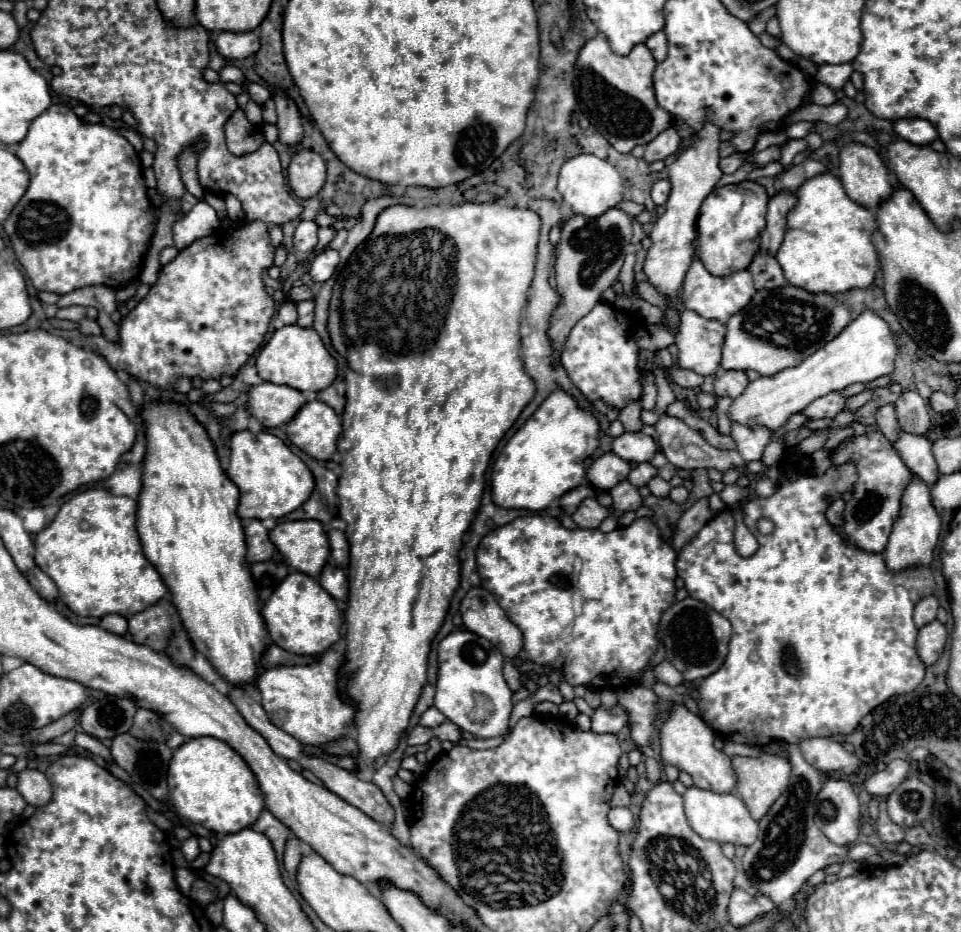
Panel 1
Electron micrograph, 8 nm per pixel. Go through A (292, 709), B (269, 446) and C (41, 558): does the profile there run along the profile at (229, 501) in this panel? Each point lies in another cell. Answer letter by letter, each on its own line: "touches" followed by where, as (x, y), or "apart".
A: touches (255, 678)
B: touches (238, 491)
C: touches (144, 553)

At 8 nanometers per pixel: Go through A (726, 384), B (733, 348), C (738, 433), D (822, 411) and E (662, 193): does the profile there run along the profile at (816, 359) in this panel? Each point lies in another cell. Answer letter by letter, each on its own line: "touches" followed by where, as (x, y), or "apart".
A: touches (744, 390)
B: touches (828, 341)
C: touches (753, 425)
D: touches (819, 398)
E: apart

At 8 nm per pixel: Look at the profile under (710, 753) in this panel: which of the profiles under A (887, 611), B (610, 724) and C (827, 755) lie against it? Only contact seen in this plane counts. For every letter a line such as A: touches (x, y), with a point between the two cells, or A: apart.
A: touches (707, 724)
B: apart
C: apart

